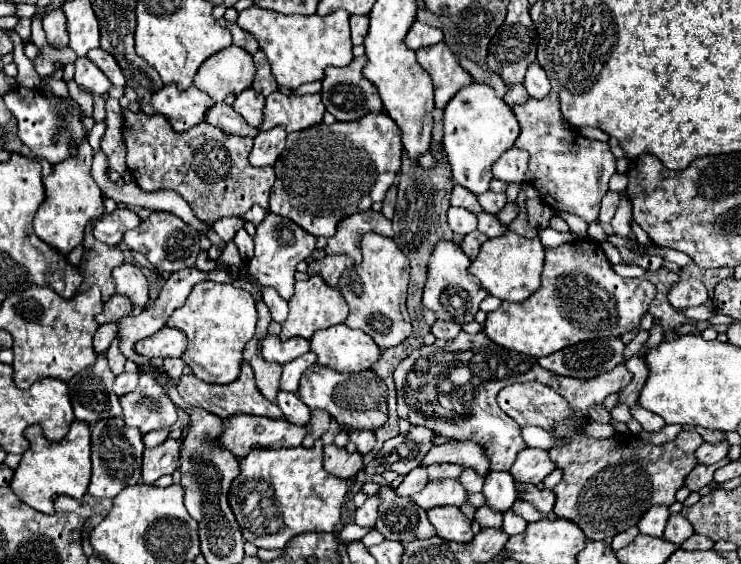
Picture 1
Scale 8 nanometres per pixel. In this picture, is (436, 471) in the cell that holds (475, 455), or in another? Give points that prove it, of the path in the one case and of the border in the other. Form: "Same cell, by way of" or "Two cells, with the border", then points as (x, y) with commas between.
Two cells, with the border (426, 468), (435, 463), (457, 464), (463, 467)

